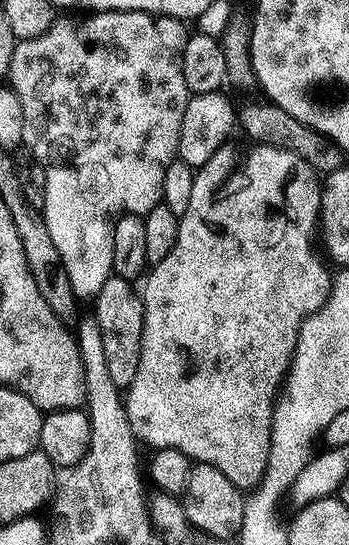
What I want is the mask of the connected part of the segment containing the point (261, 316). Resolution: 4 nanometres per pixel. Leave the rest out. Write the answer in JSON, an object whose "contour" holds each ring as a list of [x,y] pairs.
{"contour":[[[255,144],[248,152],[242,152],[239,148],[231,147],[219,148],[217,154],[213,154],[213,158],[209,158],[209,162],[205,162],[202,168],[194,173],[195,181],[191,184],[187,205],[184,206],[183,212],[181,208],[179,216],[177,242],[173,242],[173,250],[169,250],[169,254],[165,254],[161,262],[154,264],[142,281],[141,362],[137,362],[137,378],[133,380],[131,387],[126,389],[125,405],[132,433],[137,441],[151,444],[152,449],[172,448],[185,454],[188,460],[195,464],[217,466],[217,470],[221,470],[221,474],[225,474],[225,478],[229,478],[233,486],[240,490],[254,490],[259,487],[265,474],[265,466],[269,462],[271,419],[287,374],[291,371],[291,360],[295,357],[299,331],[303,323],[326,304],[331,294],[333,272],[323,265],[324,257],[317,247],[317,229],[321,224],[321,180],[315,169],[310,168],[300,156],[284,148]]]}

